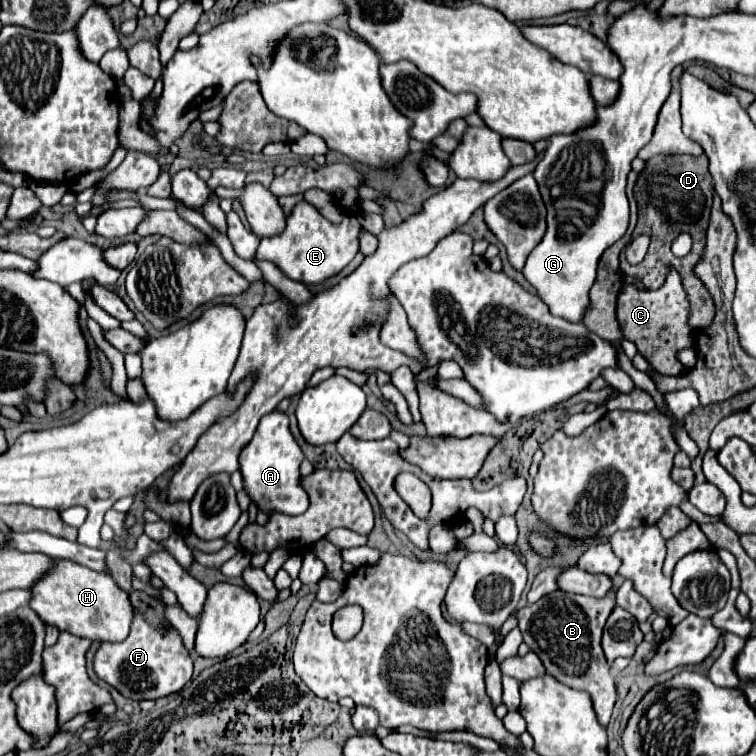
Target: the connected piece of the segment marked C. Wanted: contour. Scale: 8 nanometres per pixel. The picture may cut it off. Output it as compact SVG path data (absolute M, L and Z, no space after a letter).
M669 271L663 287L657 291L635 291L635 287L623 287L617 297L617 321L623 339L637 345L637 351L649 361L649 365L661 375L679 375L685 367L677 361L675 353L685 347L693 347L693 329L687 325L689 303L683 291L681 279L675 271Z

